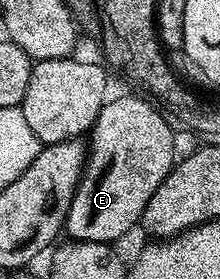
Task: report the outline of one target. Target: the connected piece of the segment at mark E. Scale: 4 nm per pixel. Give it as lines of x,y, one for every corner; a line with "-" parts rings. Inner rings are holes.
127,94
124,98
114,98
103,103
101,112
89,131
87,161
83,163
83,174
79,177
75,195
69,204
65,230
77,242
115,244
118,243
118,238
125,237
134,226
138,227
153,192
161,188
165,176
169,176
177,161
175,134
171,131
170,124
163,119
164,111
146,97
134,98

